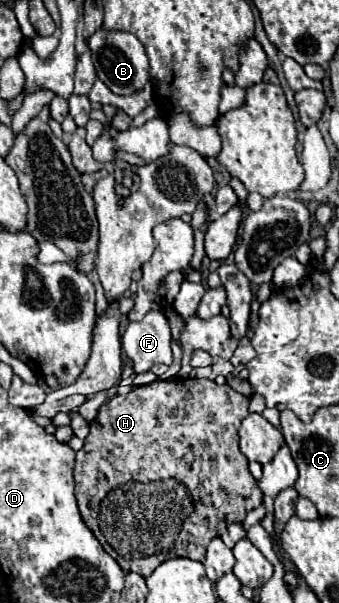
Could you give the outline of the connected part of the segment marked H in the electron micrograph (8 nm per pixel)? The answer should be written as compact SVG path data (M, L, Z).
M156 380L148 386L138 386L136 390L128 392L126 396L116 396L110 402L102 404L98 410L96 420L90 424L90 434L84 440L84 448L76 452L76 466L74 466L74 480L76 480L76 502L82 514L84 524L92 530L92 534L100 540L102 548L120 564L122 570L136 572L140 576L150 576L154 568L158 568L164 560L172 558L190 558L190 560L204 560L204 550L208 542L220 536L218 528L226 528L230 522L242 524L246 514L263 503L263 493L258 488L258 482L248 470L248 458L238 450L238 428L240 420L250 414L248 398L234 392L228 384L216 384L212 380Z

